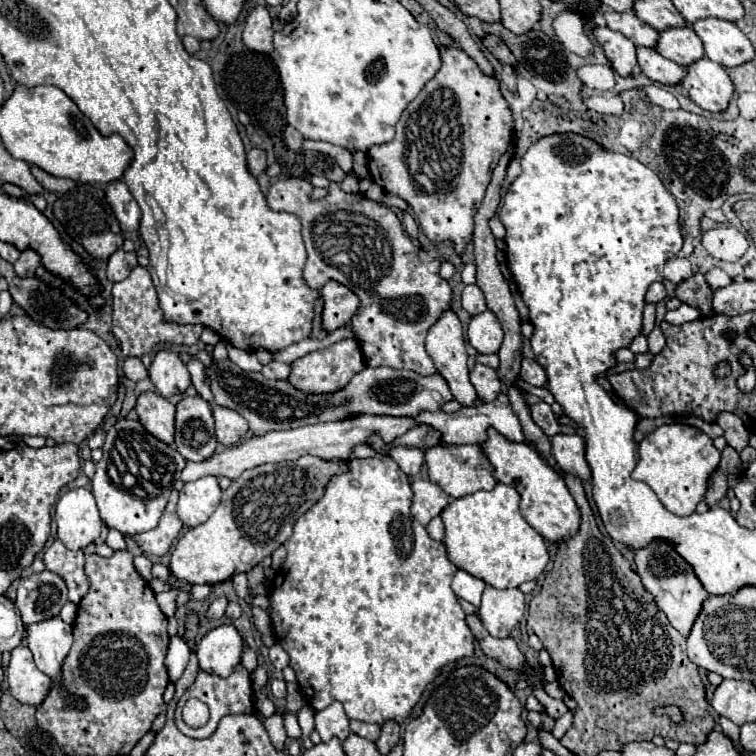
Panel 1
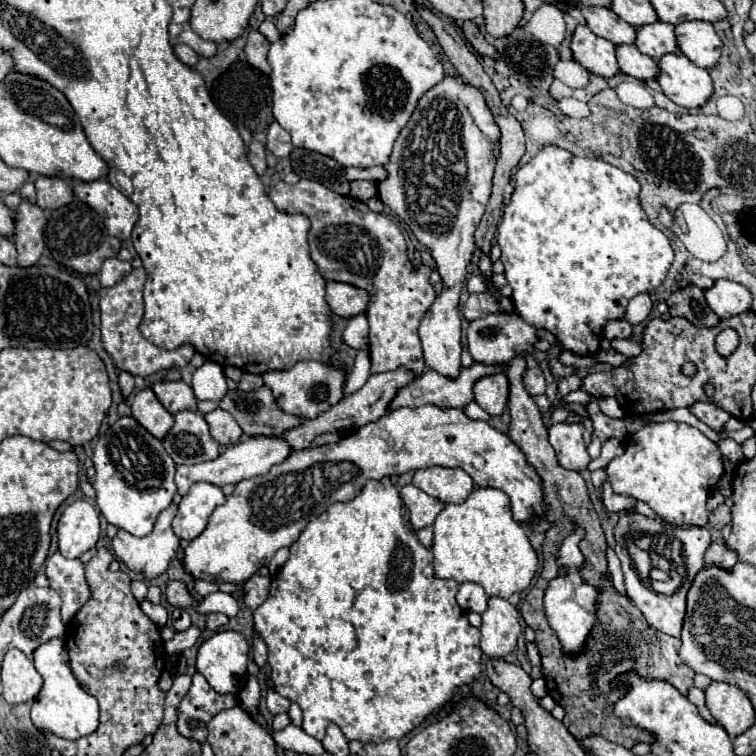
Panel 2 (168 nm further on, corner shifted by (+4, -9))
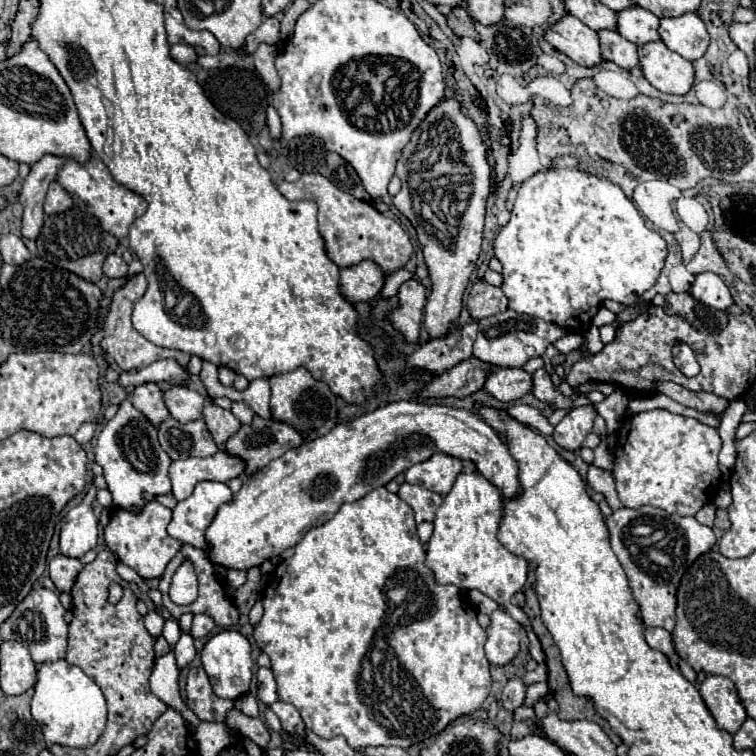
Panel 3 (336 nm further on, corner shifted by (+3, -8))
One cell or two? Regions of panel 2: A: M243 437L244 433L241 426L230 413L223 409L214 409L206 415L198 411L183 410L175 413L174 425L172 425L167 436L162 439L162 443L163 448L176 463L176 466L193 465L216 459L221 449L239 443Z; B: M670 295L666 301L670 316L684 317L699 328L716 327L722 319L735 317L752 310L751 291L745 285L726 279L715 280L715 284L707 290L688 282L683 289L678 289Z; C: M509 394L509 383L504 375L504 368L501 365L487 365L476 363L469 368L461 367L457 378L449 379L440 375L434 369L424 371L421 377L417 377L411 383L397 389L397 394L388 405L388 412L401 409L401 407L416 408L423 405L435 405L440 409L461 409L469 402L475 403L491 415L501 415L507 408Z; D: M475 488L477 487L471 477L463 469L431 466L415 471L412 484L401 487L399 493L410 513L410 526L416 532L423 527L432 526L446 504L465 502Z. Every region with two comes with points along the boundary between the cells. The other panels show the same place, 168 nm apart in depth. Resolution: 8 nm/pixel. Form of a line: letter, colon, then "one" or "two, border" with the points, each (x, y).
A: two, border (204, 415), (210, 436), (221, 448)
B: two, border (704, 290), (703, 294), (706, 303), (720, 319)
C: two, border (503, 372), (481, 376), (472, 386), (474, 399)
D: two, border (411, 484), (438, 498), (445, 504)

